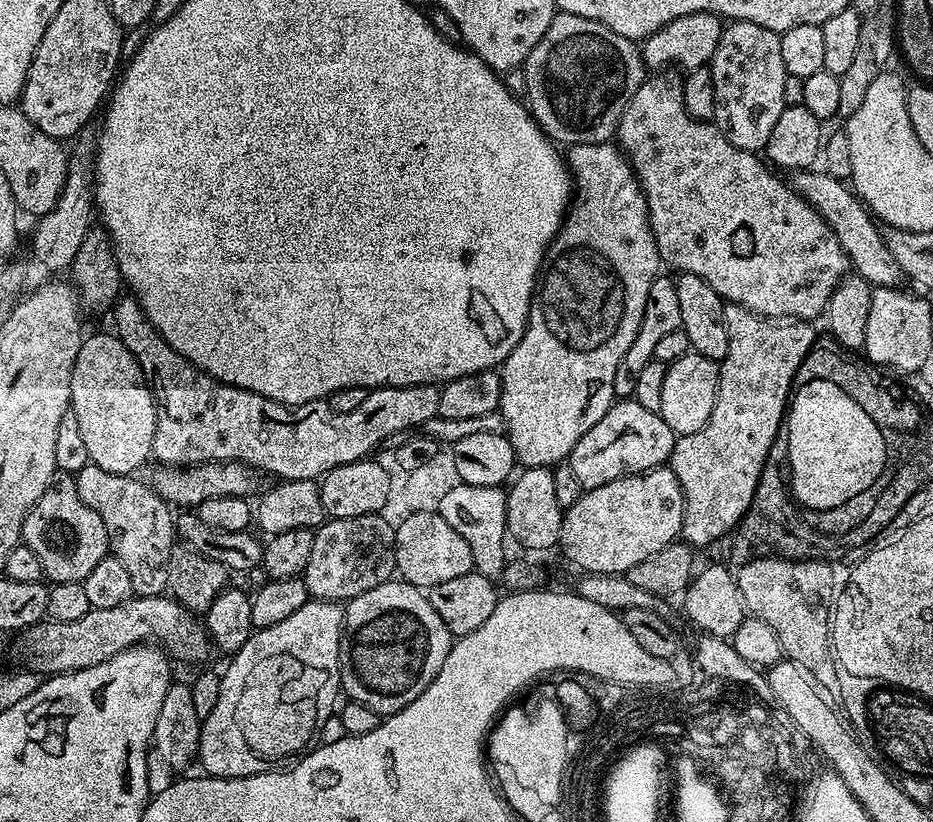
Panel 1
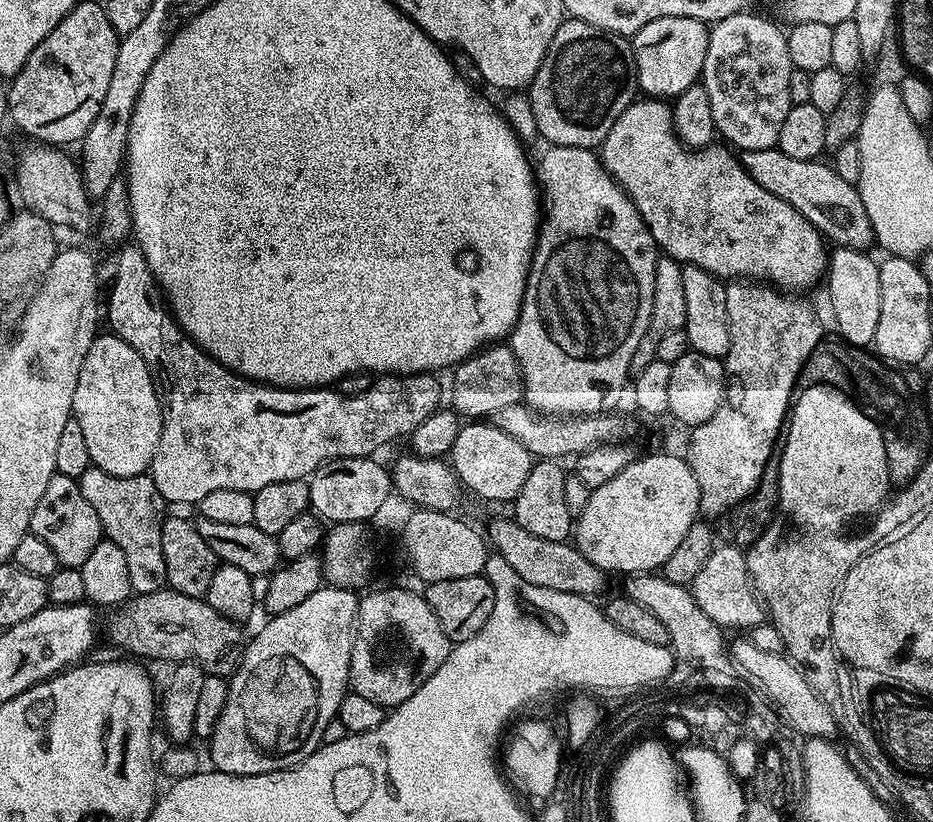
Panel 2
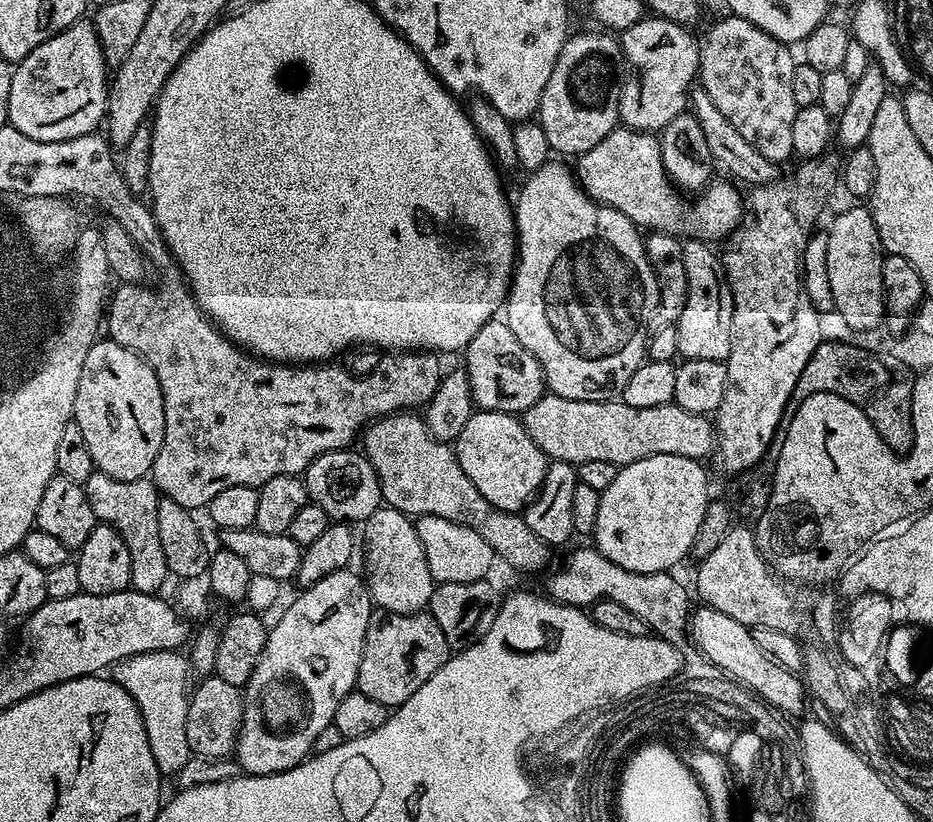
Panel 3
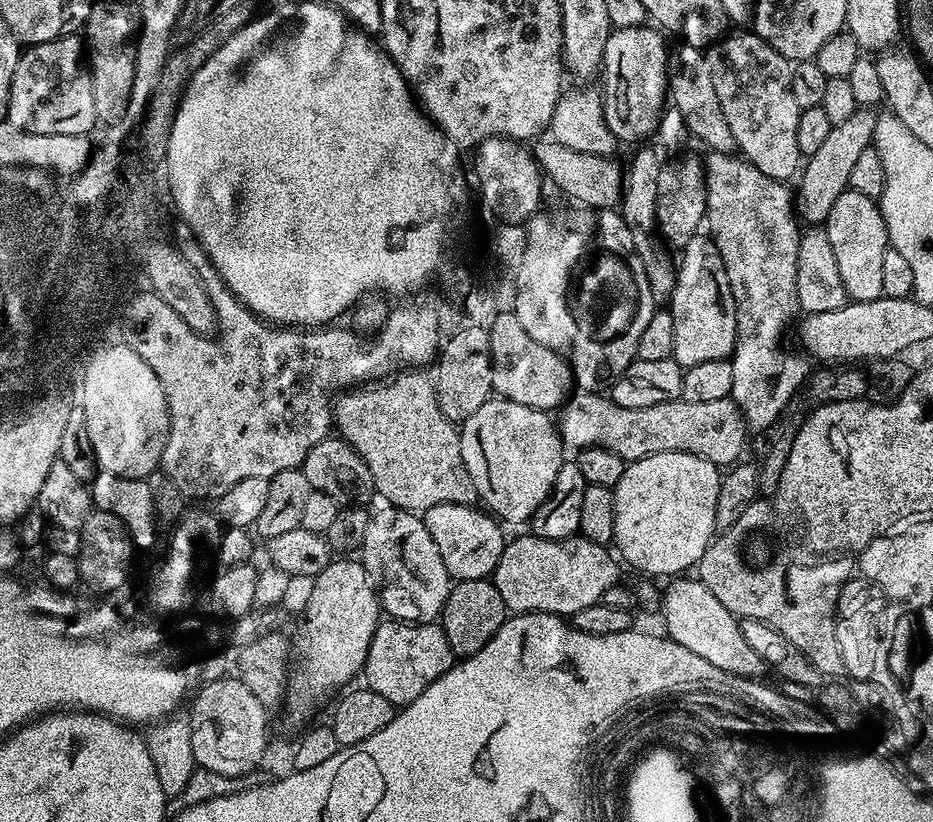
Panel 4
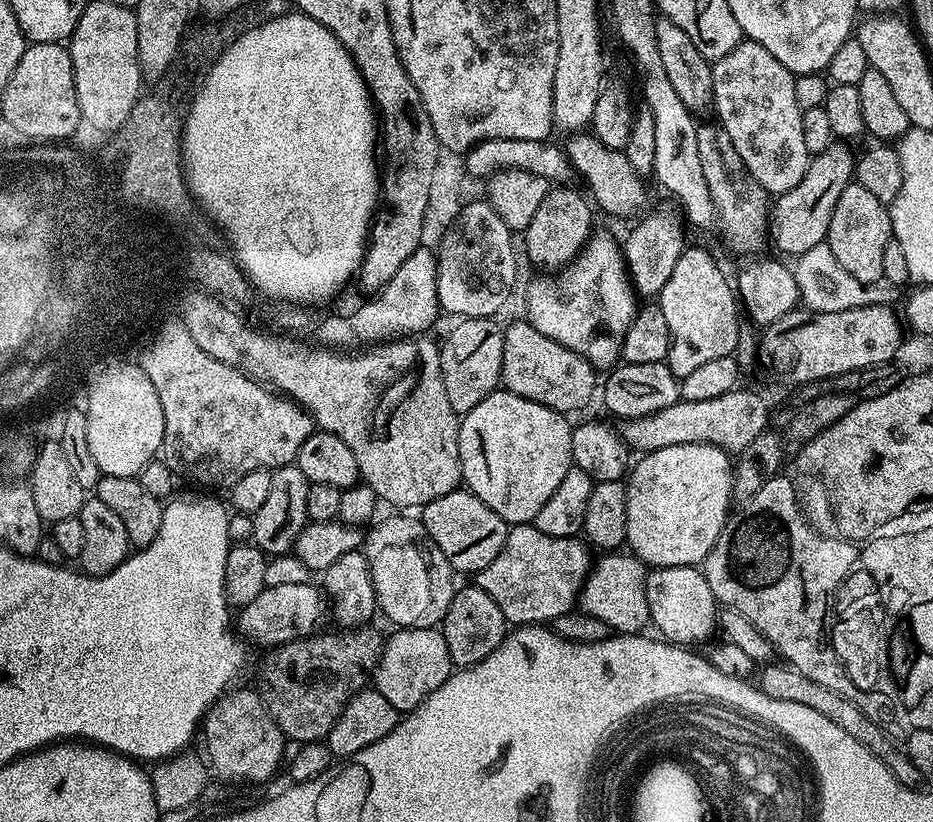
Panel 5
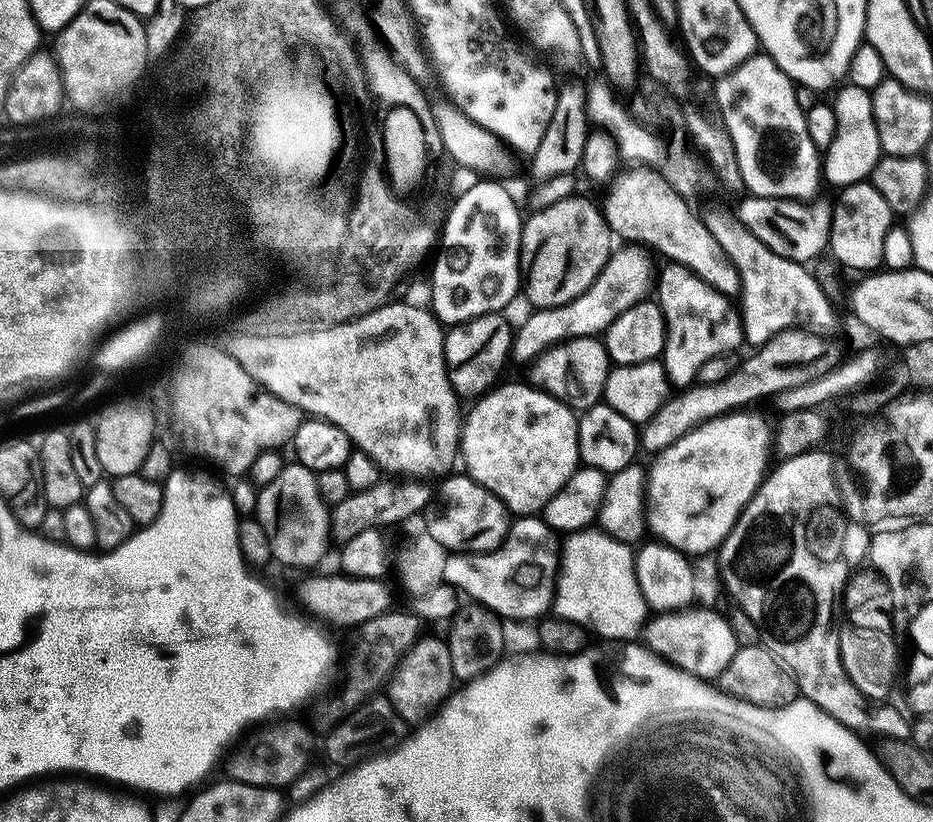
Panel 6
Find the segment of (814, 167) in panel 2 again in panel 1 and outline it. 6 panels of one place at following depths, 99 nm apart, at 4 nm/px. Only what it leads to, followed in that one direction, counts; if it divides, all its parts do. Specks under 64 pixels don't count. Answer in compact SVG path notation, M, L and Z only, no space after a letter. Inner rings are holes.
M800 170L793 176L796 177L791 177L792 187L828 223L830 230L834 230L842 250L848 255L851 271L873 288L896 288L899 280L902 280L898 262L894 262L884 241L883 231L855 191L845 181L834 178L823 170Z

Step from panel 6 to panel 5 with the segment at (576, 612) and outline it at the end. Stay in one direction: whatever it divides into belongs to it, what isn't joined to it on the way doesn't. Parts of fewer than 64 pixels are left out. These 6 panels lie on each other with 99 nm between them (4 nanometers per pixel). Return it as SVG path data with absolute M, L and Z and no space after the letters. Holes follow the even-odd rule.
M610 552L595 561L581 588L578 604L581 611L606 622L609 629L621 635L637 635L650 622L649 602L646 601L645 578L647 569L628 552Z

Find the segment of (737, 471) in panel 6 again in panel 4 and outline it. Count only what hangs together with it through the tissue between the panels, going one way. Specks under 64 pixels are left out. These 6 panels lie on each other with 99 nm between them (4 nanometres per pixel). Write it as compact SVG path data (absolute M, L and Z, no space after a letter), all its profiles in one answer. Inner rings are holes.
M688 452L654 453L629 463L612 489L612 539L619 559L645 572L648 578L676 578L687 573L687 568L695 569L718 532L716 507L721 475L715 464Z

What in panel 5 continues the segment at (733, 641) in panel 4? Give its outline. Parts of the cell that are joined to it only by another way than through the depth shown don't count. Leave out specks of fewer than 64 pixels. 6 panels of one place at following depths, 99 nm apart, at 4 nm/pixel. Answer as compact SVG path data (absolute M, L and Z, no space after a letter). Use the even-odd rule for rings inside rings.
M699 567L652 568L645 578L645 590L651 627L656 627L663 639L681 646L696 646L699 640L717 631L718 601Z

